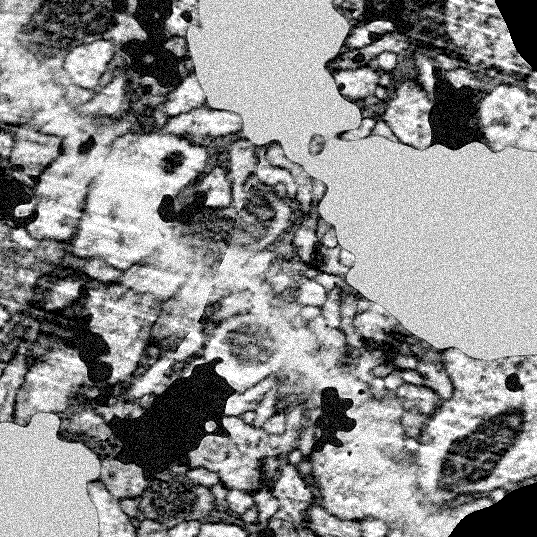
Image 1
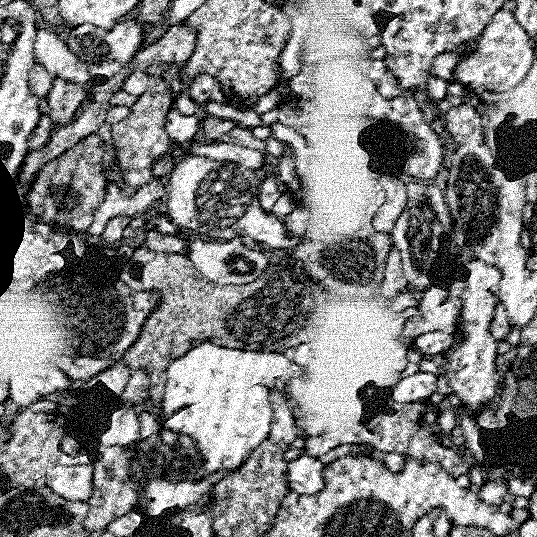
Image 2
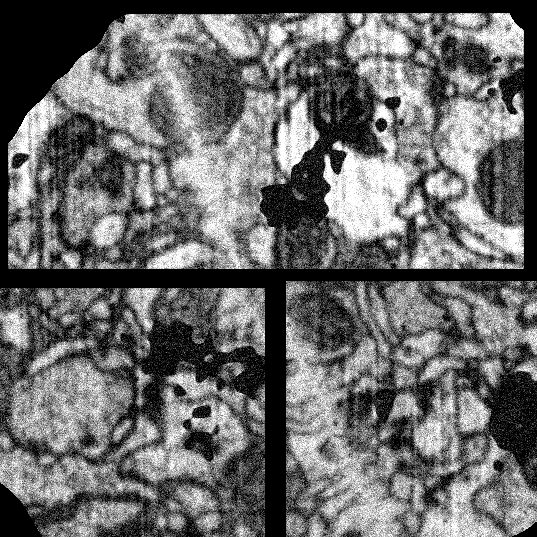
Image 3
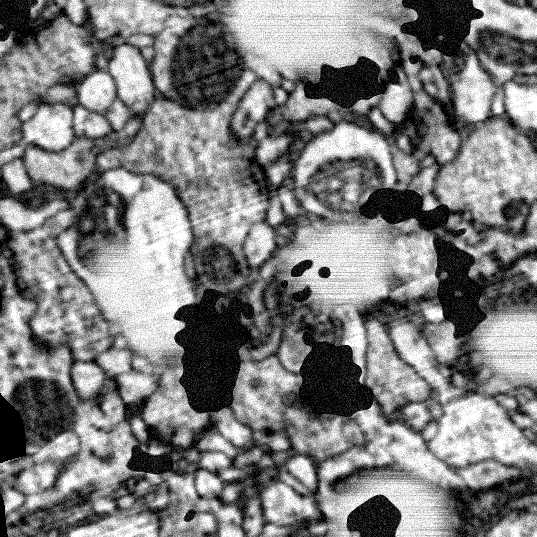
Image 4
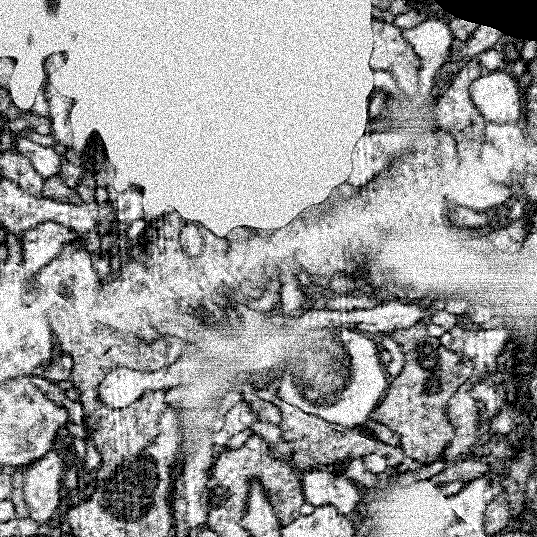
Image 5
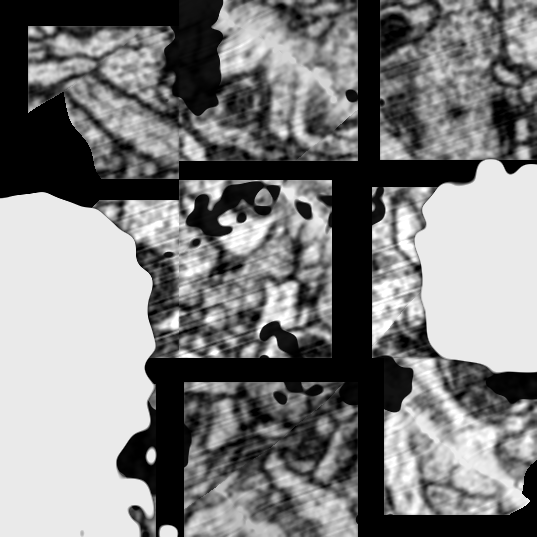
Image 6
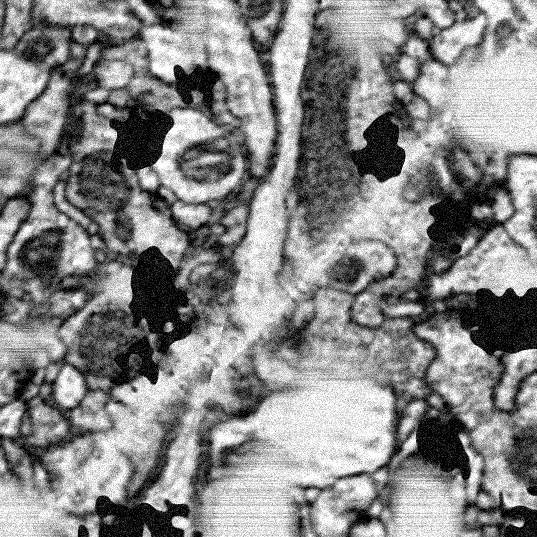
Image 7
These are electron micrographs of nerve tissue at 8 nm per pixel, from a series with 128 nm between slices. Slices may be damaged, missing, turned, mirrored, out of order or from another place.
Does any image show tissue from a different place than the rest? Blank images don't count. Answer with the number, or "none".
none

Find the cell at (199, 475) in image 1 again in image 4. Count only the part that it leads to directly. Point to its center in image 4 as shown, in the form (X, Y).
(396, 102)

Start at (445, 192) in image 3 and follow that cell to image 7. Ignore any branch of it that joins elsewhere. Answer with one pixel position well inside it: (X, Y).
(369, 535)

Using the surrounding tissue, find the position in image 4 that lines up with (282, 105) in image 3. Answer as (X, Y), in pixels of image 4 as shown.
(137, 159)

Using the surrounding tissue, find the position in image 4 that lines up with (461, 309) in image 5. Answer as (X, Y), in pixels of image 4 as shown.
(245, 72)

